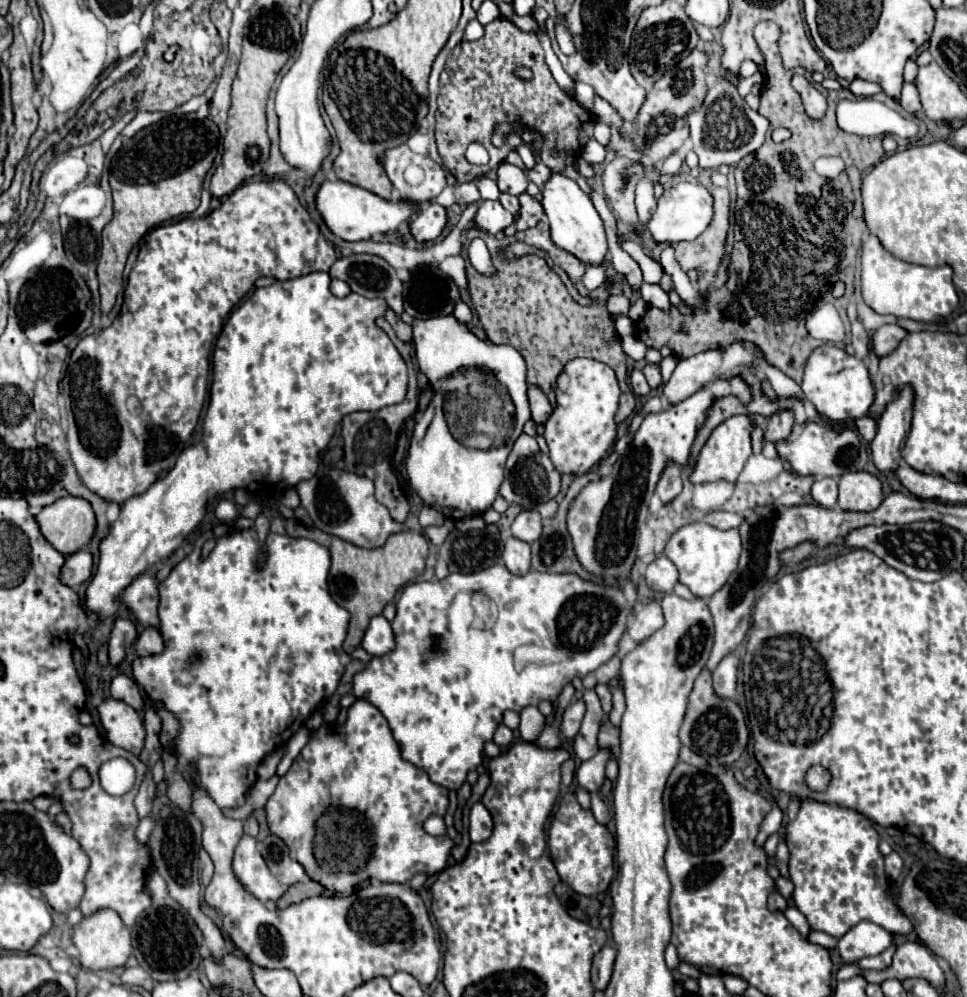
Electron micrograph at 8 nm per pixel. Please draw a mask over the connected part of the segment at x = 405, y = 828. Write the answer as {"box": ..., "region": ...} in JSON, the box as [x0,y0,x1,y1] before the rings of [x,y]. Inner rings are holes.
{"box":[266,698,454,894],"region":[[[360,698],[348,708],[344,726],[324,724],[312,734],[310,742],[294,758],[292,768],[280,778],[274,794],[268,798],[266,816],[270,832],[286,842],[292,860],[300,862],[314,882],[338,894],[350,894],[354,886],[370,878],[406,884],[418,872],[434,876],[444,870],[454,842],[446,836],[436,838],[426,834],[422,824],[428,816],[442,814],[446,806],[448,790],[436,786],[424,770],[400,756],[400,748],[380,710]],[[330,806],[354,810],[370,822],[376,850],[370,854],[372,858],[368,858],[364,872],[324,870],[314,856],[316,822]]]}

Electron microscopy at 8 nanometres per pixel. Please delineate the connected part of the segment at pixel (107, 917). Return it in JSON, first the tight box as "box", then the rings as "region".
{"box":[74,910,130,970],"region":[[[98,910],[96,914],[82,918],[82,922],[74,928],[74,946],[80,950],[80,964],[88,970],[112,970],[126,964],[130,958],[130,930],[124,926],[120,916],[114,910]]]}

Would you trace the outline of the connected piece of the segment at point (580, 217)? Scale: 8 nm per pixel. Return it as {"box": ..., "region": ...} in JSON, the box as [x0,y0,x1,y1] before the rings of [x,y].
{"box":[542,174,608,264],"region":[[[552,174],[552,178],[542,186],[542,206],[552,228],[552,240],[556,246],[574,254],[584,264],[604,264],[608,262],[608,238],[604,222],[598,216],[588,194],[580,186],[566,178],[564,174]]]}

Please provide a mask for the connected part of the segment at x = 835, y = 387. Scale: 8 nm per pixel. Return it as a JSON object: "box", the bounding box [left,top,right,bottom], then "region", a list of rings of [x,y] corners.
{"box":[800,344,874,422],"region":[[[822,344],[810,354],[800,386],[804,396],[816,406],[816,410],[836,422],[862,418],[874,402],[874,386],[868,376],[866,364],[860,358],[850,356],[846,350],[832,344]]]}

